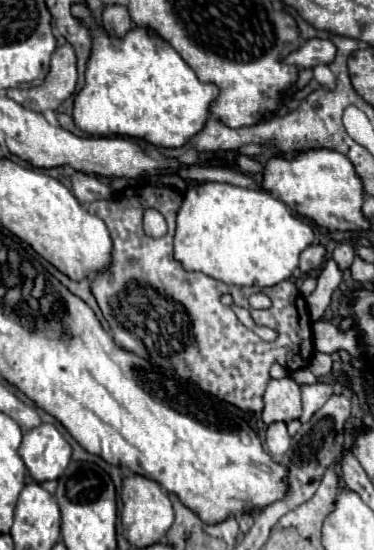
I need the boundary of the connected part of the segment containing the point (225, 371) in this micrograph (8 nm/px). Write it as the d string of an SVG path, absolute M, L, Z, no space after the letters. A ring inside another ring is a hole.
M138 184L118 192L112 200L98 200L88 206L92 214L106 222L114 242L114 264L108 272L102 272L92 280L92 294L110 324L114 340L122 348L162 368L166 368L168 360L178 376L192 380L204 392L242 410L262 412L262 396L272 380L270 368L280 364L282 368L298 370L306 368L312 358L314 344L308 304L292 280L260 290L228 286L202 272L186 272L172 256L174 220L180 204L182 194L178 190ZM148 208L158 210L168 222L168 232L162 238L150 238L144 234L142 216ZM224 292L232 294L236 306L248 308L258 326L274 328L278 338L274 342L264 342L248 330L236 318L234 310L220 302ZM254 292L266 294L272 300L272 306L266 310L254 310L248 304L248 296ZM142 304L150 314L136 314Z

